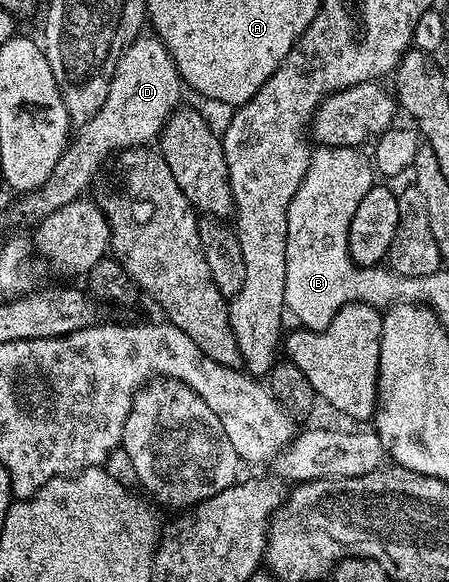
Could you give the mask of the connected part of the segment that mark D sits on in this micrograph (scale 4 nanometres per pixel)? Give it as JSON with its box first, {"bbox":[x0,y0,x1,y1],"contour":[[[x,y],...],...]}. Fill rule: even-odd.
{"bbox":[18,34,185,222],"contour":[[[154,34],[136,36],[117,62],[109,94],[101,110],[97,110],[94,118],[74,133],[47,181],[37,190],[22,193],[18,197],[20,218],[32,222],[45,219],[53,214],[53,210],[61,210],[61,206],[80,199],[86,193],[83,191],[86,188],[88,191],[95,177],[100,175],[102,168],[99,167],[103,163],[104,167],[112,154],[158,141],[167,119],[180,107],[182,100],[179,99],[183,92],[185,93],[183,79],[180,78],[177,66],[163,41]]]}

